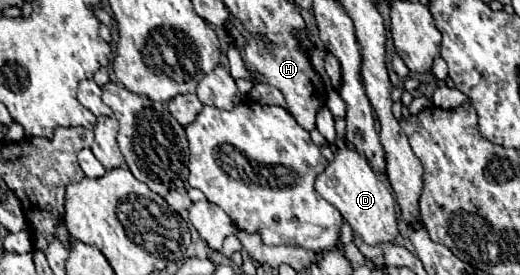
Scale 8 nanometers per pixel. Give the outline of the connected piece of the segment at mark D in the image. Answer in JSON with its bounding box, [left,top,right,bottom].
[315,146,399,246]

